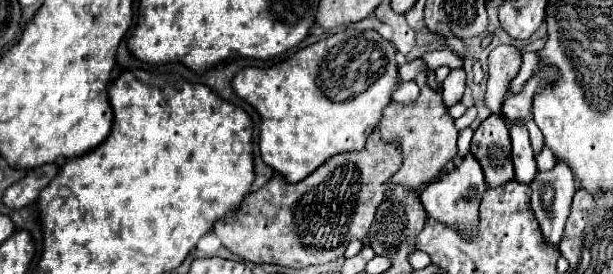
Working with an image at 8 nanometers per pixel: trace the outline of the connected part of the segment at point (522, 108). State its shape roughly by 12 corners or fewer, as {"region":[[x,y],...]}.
{"region":[[547,67],[525,83],[521,93],[505,93],[503,117],[525,121],[533,107],[535,89],[541,81],[557,75]]}

